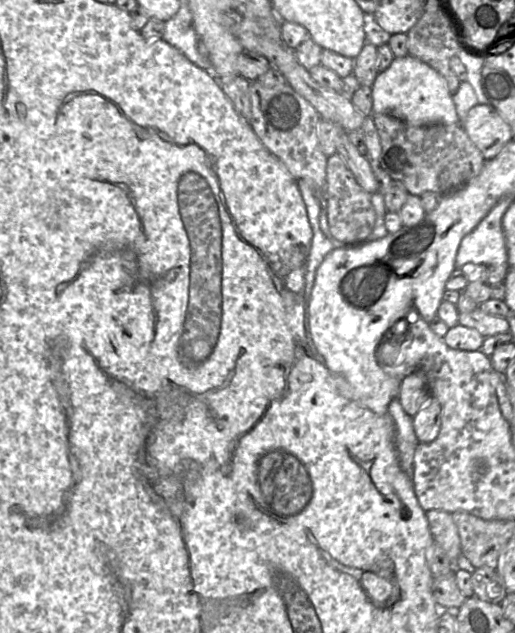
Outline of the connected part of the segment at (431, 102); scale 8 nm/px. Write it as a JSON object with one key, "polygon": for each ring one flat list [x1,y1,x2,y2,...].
{"polygon":[[411,55,395,57,390,66,380,72,374,80,372,88,373,115,386,114,413,126,427,125,460,125,460,119,445,79,432,67]]}

